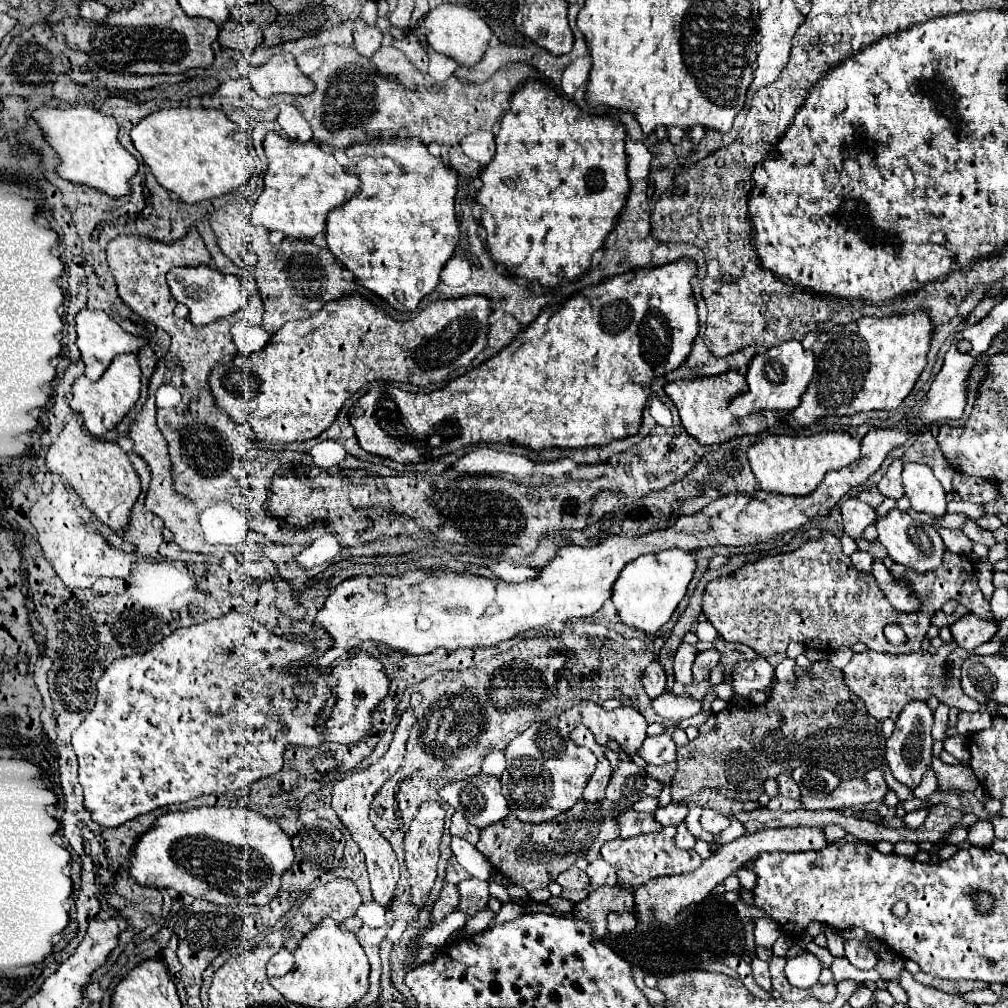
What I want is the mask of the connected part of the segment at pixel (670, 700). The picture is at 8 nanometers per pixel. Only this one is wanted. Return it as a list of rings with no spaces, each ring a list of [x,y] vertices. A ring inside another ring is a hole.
[[[665,691],[661,697],[657,697],[653,701],[653,709],[657,711],[657,715],[671,719],[671,721],[679,721],[679,719],[687,719],[699,713],[701,703],[697,699],[693,699],[691,695],[675,695],[671,691]]]

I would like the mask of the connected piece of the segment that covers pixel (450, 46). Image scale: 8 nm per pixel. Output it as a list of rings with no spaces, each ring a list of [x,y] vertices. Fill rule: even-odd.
[[[443,3],[427,13],[423,19],[423,29],[427,35],[427,43],[433,51],[453,57],[459,65],[475,65],[479,57],[483,55],[483,49],[487,49],[489,39],[491,39],[491,29],[489,25],[467,5],[457,5],[457,3]]]

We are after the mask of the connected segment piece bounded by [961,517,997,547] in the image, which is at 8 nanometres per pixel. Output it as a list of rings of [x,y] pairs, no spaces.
[[[965,519],[965,523],[963,523],[963,533],[973,541],[973,543],[983,543],[983,545],[987,545],[987,547],[993,547],[997,541],[993,539],[993,535],[991,535],[991,531],[987,531],[987,529],[981,529],[973,519]]]

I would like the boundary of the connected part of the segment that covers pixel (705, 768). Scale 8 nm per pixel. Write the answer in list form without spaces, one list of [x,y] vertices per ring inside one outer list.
[[[819,661],[803,671],[795,667],[795,685],[777,683],[773,695],[765,703],[737,705],[729,703],[723,711],[713,713],[701,727],[699,735],[685,747],[677,747],[677,773],[671,783],[673,801],[689,799],[705,787],[727,787],[751,791],[763,785],[767,777],[777,777],[783,771],[793,771],[799,765],[817,765],[835,773],[839,779],[865,777],[867,771],[879,769],[885,761],[885,735],[881,723],[871,717],[859,697],[847,687],[843,673],[831,661]]]

